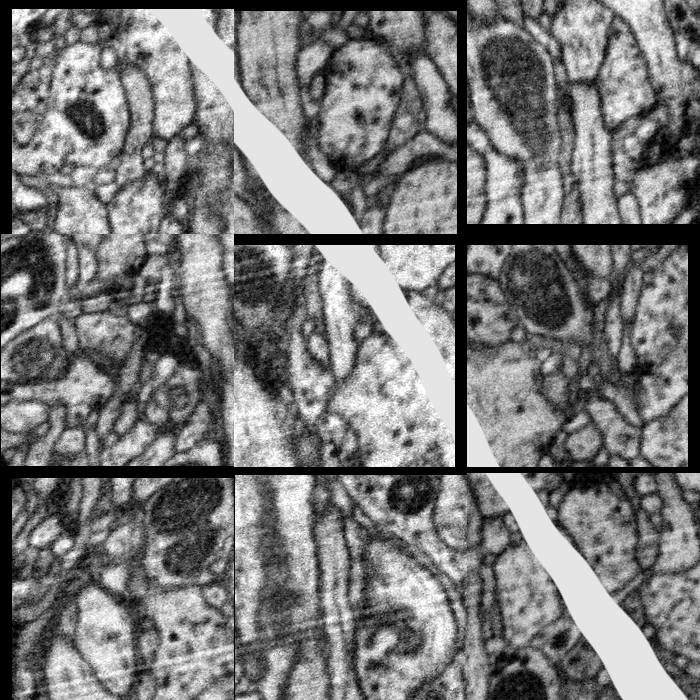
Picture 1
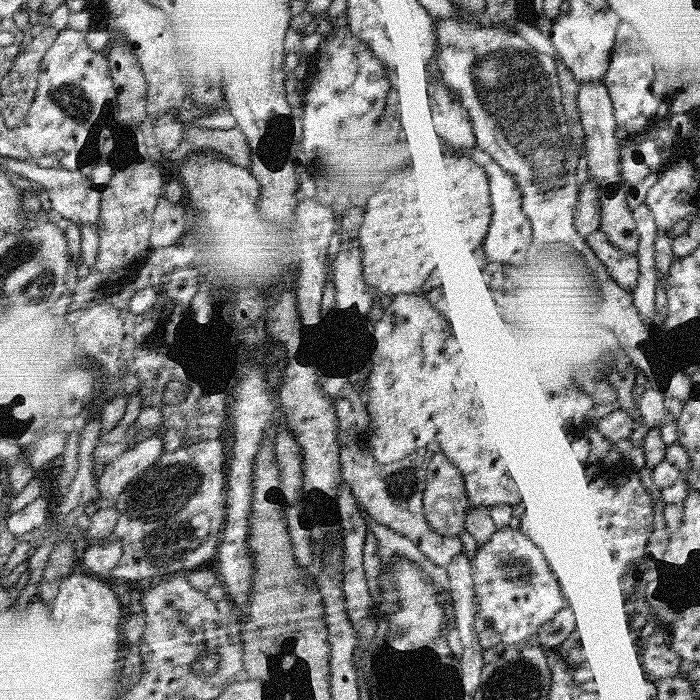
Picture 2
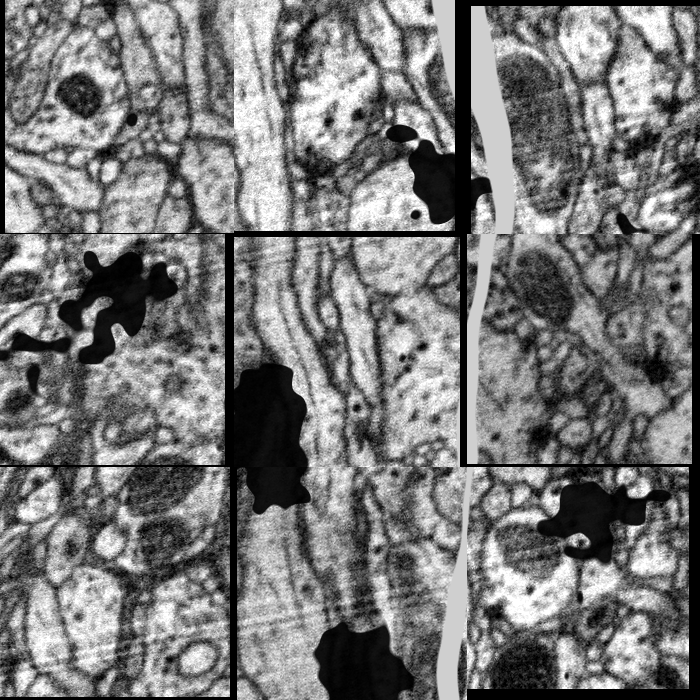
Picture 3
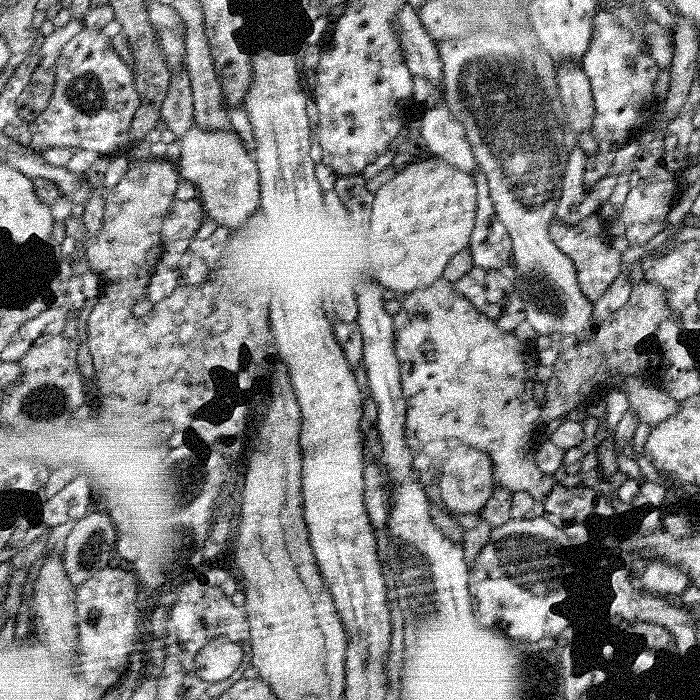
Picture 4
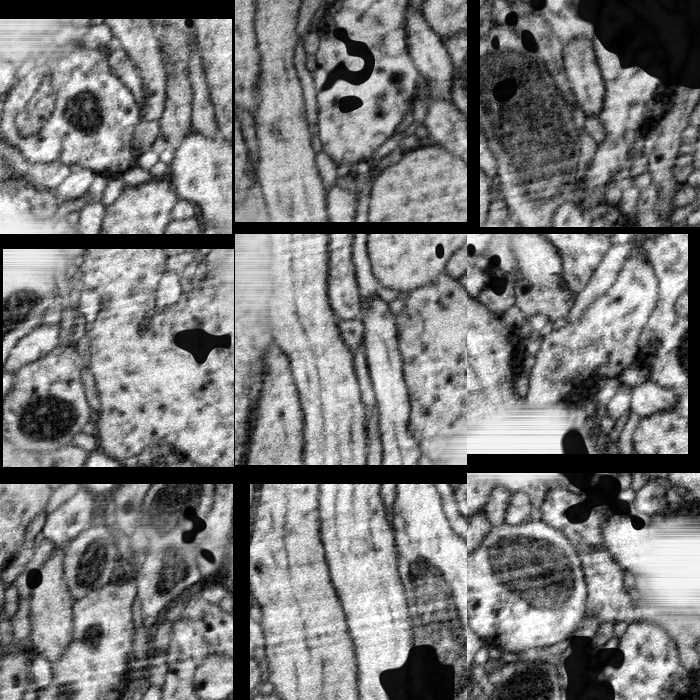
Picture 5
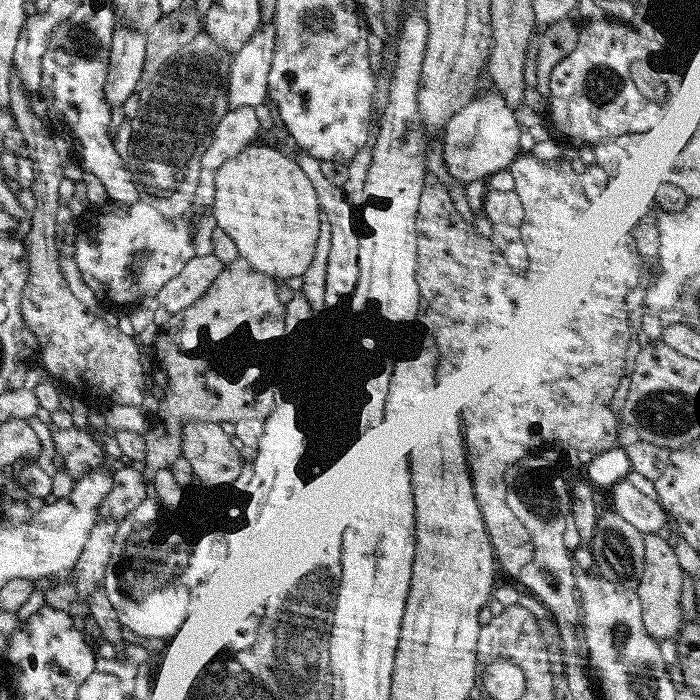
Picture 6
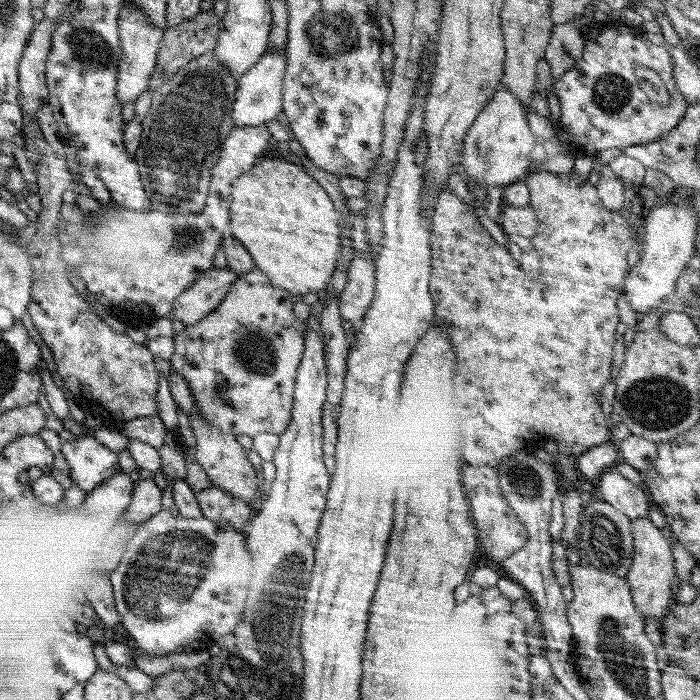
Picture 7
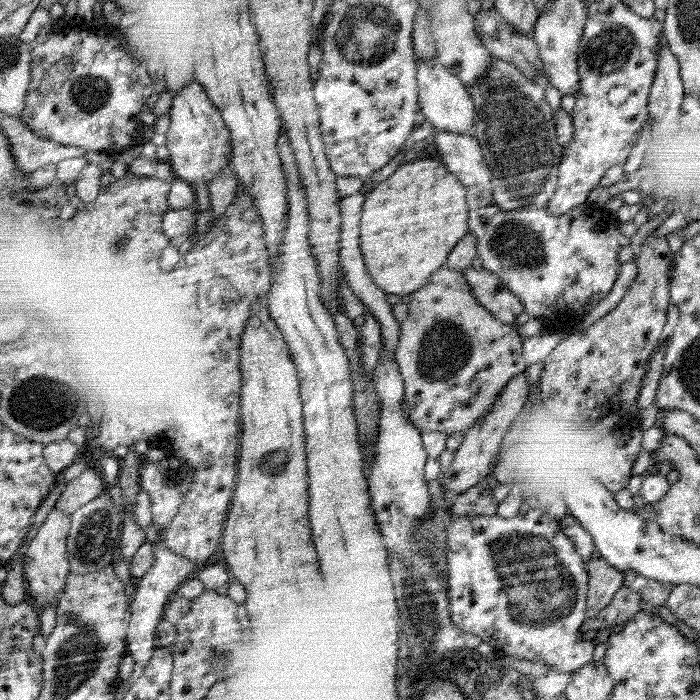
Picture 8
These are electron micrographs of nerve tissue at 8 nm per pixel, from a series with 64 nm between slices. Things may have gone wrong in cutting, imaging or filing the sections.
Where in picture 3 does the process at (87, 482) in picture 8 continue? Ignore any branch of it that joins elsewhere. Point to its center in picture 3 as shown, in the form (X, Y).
(48, 500)

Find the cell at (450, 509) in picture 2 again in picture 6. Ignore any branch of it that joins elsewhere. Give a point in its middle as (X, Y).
(214, 463)

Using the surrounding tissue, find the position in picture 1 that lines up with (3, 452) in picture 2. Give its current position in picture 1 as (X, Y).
(16, 453)

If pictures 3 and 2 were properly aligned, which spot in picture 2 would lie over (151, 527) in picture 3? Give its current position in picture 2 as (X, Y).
(149, 537)

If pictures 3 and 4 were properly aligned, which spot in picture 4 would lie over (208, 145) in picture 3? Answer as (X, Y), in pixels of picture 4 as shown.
(216, 145)

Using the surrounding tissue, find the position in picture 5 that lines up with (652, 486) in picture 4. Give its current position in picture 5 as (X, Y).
(651, 492)

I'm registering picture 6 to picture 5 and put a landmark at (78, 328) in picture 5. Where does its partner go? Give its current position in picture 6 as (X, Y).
(638, 325)

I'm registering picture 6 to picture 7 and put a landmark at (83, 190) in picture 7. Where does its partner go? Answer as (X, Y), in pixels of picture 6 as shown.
(78, 186)

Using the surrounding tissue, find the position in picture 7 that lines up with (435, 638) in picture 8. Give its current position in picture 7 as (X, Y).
(264, 638)

